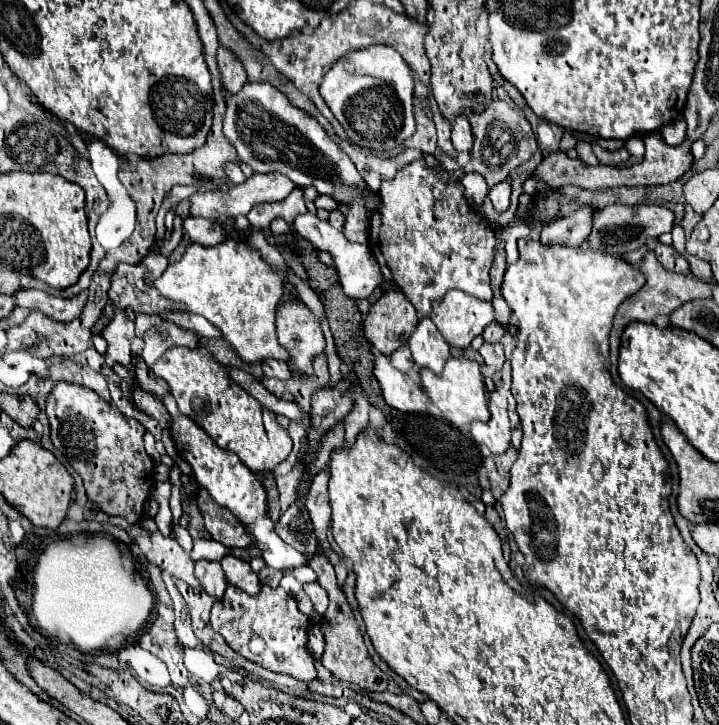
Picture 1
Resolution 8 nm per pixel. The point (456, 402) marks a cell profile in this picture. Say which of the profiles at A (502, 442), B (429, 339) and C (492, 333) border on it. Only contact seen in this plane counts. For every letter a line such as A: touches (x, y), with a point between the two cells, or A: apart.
A: touches (489, 417)
B: touches (433, 371)
C: apart

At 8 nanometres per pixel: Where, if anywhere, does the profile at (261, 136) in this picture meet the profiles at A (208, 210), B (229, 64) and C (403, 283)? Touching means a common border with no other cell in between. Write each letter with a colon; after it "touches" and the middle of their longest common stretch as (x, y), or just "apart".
A: touches (280, 173)
B: touches (237, 91)
C: touches (379, 202)

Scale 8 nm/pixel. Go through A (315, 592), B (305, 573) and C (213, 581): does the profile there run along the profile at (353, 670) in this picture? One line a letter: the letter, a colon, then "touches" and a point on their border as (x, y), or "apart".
A: touches (327, 596)
B: touches (314, 571)
C: apart

